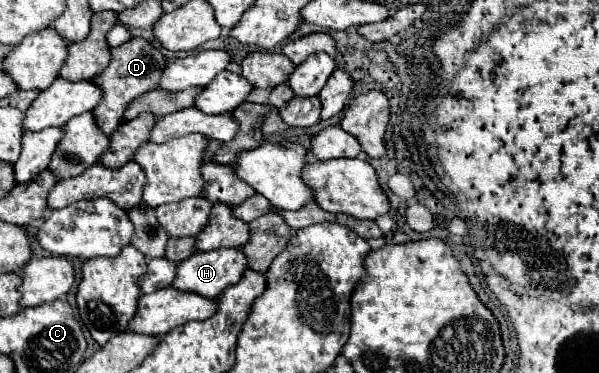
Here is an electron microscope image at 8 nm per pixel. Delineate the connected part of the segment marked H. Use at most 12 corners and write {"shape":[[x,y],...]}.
{"shape":[[241,250],[195,252],[173,288],[217,298],[247,270]]}

